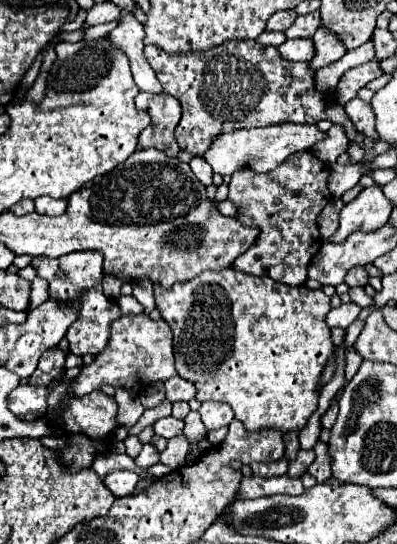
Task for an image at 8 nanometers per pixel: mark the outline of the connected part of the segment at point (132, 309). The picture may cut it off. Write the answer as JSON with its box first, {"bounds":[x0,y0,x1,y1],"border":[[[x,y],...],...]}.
{"bounds":[118,296,144,314],"border":[[[120,296],[118,298],[118,306],[122,308],[124,314],[142,314],[144,312],[142,304],[134,296]]]}

